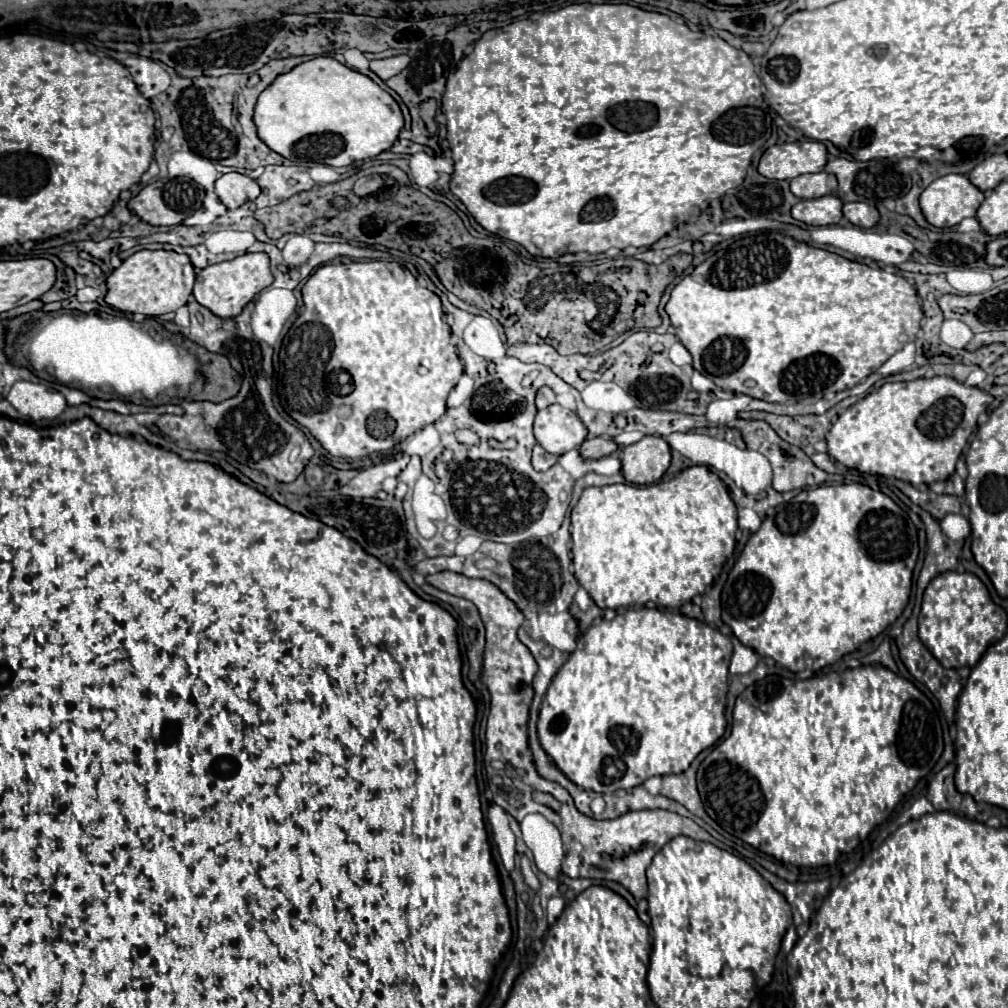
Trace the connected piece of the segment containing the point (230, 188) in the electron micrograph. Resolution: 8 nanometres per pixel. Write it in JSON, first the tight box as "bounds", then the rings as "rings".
{"bounds":[216,172,260,208],"rings":[[[228,172],[216,180],[216,194],[226,208],[238,208],[248,200],[256,200],[260,186],[244,174]]]}

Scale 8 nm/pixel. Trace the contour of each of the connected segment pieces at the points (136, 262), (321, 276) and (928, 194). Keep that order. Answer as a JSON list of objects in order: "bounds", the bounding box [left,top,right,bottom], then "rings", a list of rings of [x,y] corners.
[{"bounds":[104,250,195,317],"rings":[[[140,250],[126,258],[122,266],[108,276],[108,292],[104,300],[121,312],[158,317],[184,306],[192,295],[195,281],[195,268],[186,254],[170,250]]]},{"bounds":[282,257,462,458],"rings":[[[339,257],[327,264],[318,266],[308,282],[302,288],[302,302],[304,312],[296,318],[292,328],[288,330],[284,344],[282,344],[282,388],[286,396],[286,414],[296,420],[300,426],[308,428],[310,434],[332,454],[342,458],[362,458],[372,452],[384,452],[396,446],[398,442],[406,440],[412,432],[436,422],[446,412],[446,398],[448,392],[456,386],[456,382],[462,376],[462,362],[456,354],[456,346],[450,342],[450,326],[446,316],[442,312],[440,298],[430,292],[428,288],[422,288],[412,272],[398,262],[386,262],[386,260],[363,260],[354,262],[348,257]]]},{"bounds":[920,174,984,228],"rings":[[[948,174],[934,180],[920,194],[920,208],[936,228],[952,228],[968,216],[976,216],[984,194],[964,176]]]}]

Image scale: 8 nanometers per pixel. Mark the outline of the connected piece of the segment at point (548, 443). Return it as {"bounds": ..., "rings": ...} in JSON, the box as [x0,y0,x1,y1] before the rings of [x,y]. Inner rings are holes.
{"bounds":[534,404,588,456],"rings":[[[552,404],[536,414],[534,436],[538,444],[554,456],[578,448],[586,440],[586,434],[588,430],[582,420],[560,404]]]}

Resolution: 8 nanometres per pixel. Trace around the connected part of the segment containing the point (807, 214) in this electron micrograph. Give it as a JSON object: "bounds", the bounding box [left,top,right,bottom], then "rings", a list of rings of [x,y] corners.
{"bounds":[792,196,842,226],"rings":[[[820,196],[812,200],[800,200],[792,208],[792,216],[810,226],[838,224],[842,218],[842,200],[838,196]]]}

